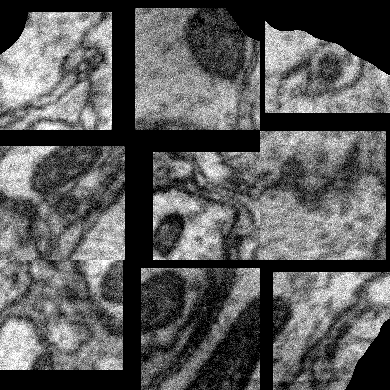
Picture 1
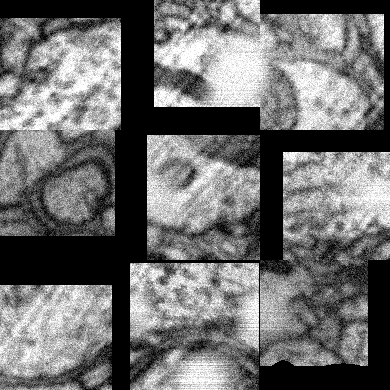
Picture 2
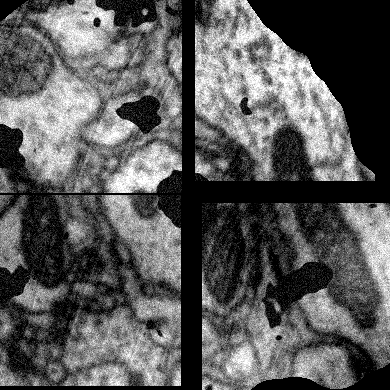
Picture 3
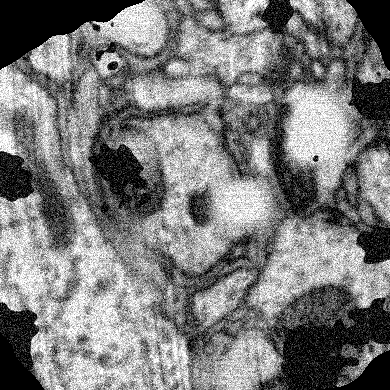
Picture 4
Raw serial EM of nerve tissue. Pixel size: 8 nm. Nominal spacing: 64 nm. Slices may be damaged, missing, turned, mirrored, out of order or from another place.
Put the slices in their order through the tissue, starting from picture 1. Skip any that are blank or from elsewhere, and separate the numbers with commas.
1, 3, 4, 2

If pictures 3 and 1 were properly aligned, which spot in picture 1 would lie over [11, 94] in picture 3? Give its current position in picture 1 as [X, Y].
[189, 49]

